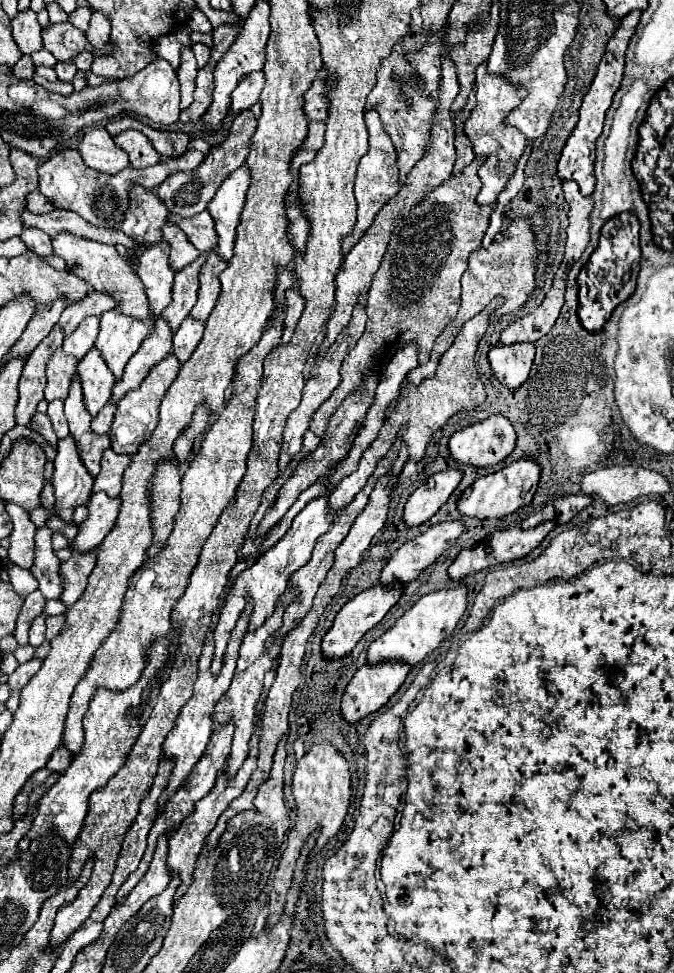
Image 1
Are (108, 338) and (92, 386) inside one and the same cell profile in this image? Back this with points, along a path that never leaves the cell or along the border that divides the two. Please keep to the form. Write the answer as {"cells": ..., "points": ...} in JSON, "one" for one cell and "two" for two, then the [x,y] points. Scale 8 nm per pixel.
{"cells":"two","points":[[94,347],[100,352],[100,355],[103,357],[103,360],[107,363],[109,370],[111,370],[113,376],[115,377],[116,383]]}

